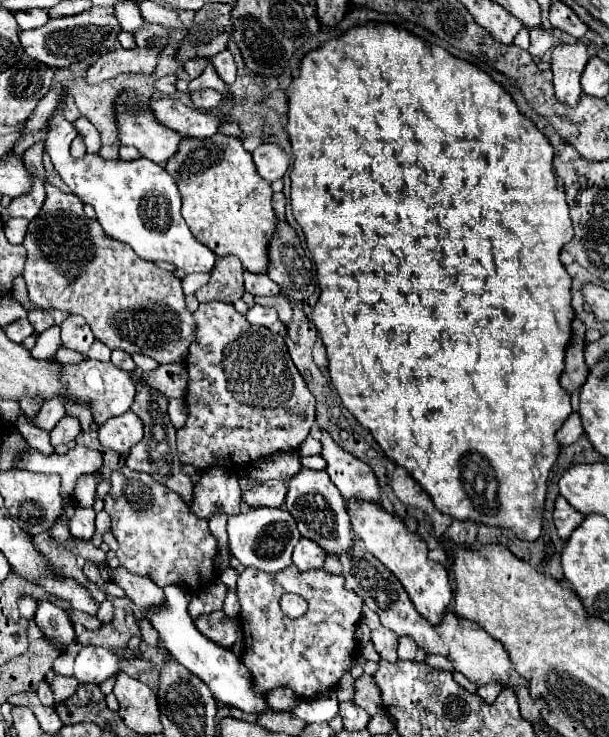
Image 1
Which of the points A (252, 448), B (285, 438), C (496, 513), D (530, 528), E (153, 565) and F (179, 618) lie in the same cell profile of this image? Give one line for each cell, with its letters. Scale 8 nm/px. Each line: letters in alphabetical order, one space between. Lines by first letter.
A B
C D
E
F

